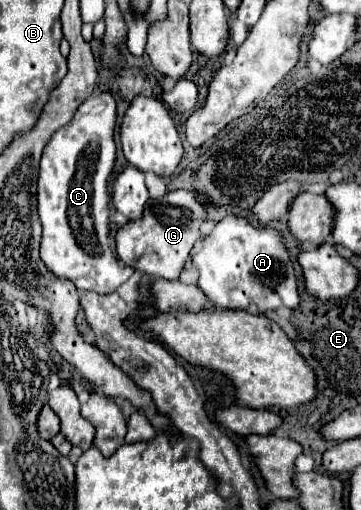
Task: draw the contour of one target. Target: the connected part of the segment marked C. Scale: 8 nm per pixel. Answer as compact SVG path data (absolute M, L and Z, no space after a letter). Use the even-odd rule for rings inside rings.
M102 91L92 95L80 105L72 123L62 127L52 135L48 147L44 147L40 161L40 177L38 177L38 215L42 223L42 243L40 243L40 259L46 269L56 277L64 277L76 285L76 289L94 291L100 295L114 293L128 277L134 273L128 265L118 265L118 259L110 245L110 191L108 181L116 161L116 101L112 93Z

